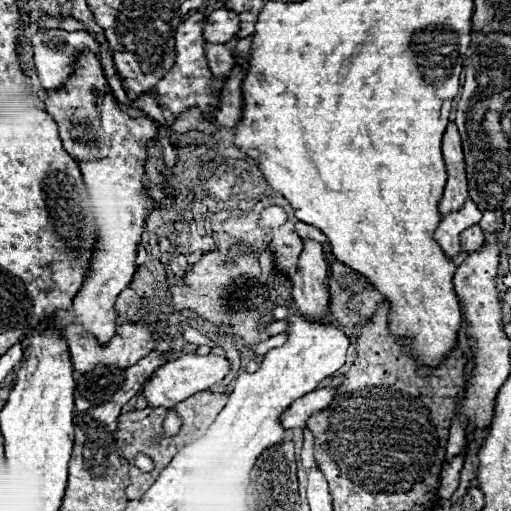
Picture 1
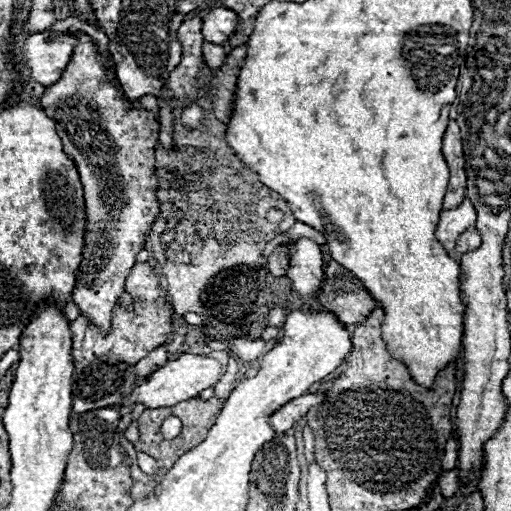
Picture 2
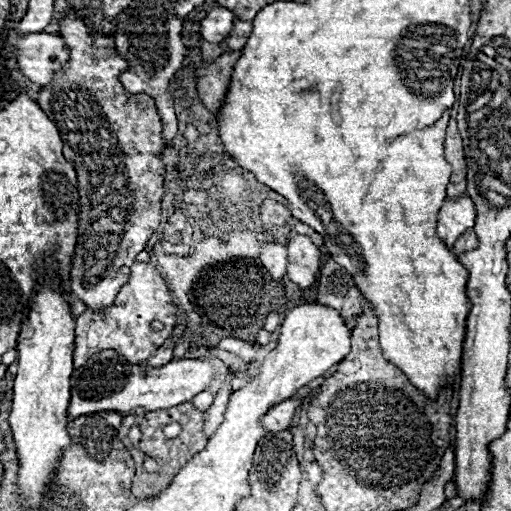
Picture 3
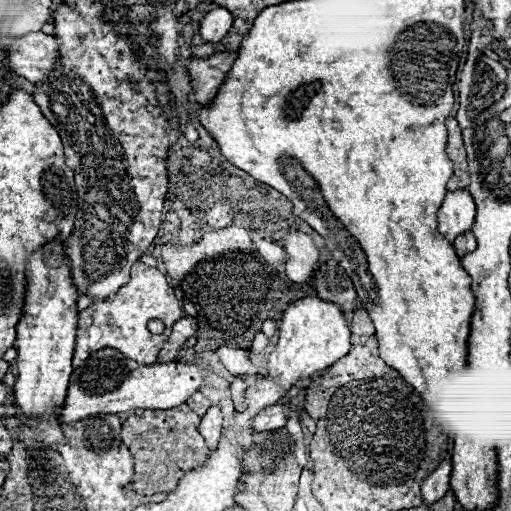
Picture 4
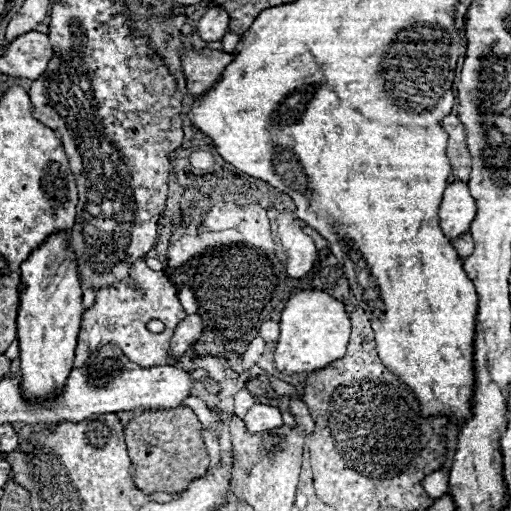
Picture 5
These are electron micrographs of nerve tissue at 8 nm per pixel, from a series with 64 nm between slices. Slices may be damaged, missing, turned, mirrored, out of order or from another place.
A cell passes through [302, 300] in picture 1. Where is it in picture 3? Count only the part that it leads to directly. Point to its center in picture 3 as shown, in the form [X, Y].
[304, 257]

